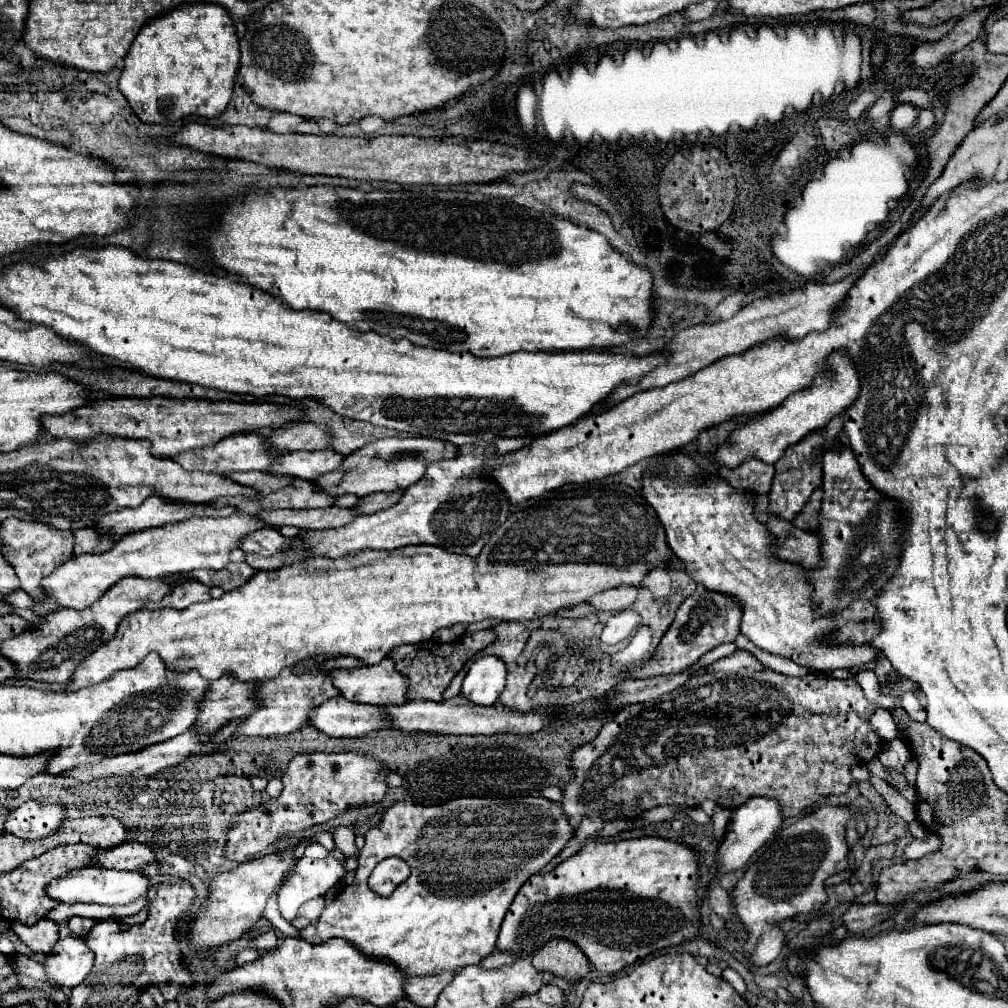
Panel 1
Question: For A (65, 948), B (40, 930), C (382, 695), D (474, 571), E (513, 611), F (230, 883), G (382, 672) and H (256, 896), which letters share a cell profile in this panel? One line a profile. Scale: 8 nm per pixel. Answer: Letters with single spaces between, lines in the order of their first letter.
A
B
C G
D E
F H

